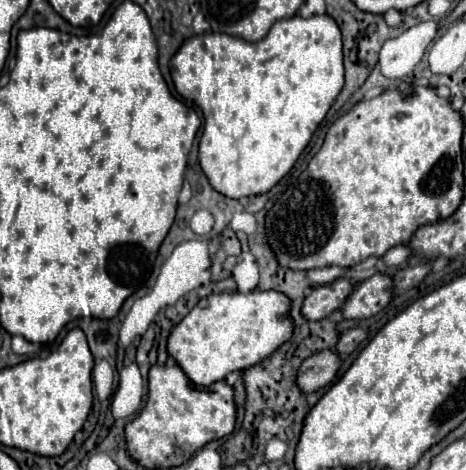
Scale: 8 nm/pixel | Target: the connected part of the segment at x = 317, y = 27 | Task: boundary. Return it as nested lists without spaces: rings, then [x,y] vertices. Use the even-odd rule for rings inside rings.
[[[294,16],[294,18],[286,18],[286,20],[278,20],[272,30],[268,32],[268,36],[260,42],[244,42],[240,38],[234,36],[224,36],[224,34],[200,34],[200,36],[192,36],[192,40],[186,40],[180,48],[180,52],[172,58],[170,62],[170,72],[172,72],[172,82],[176,92],[182,98],[190,98],[204,116],[204,130],[202,130],[202,138],[200,138],[200,148],[198,148],[198,160],[202,166],[202,172],[206,174],[210,186],[220,192],[222,196],[240,200],[244,196],[258,196],[258,194],[266,194],[274,184],[278,184],[288,172],[290,168],[296,164],[298,156],[302,154],[302,150],[308,146],[314,130],[320,126],[320,122],[324,120],[326,112],[330,110],[332,102],[336,100],[336,96],[340,94],[342,86],[344,86],[344,66],[342,66],[342,38],[340,38],[340,28],[338,24],[328,16],[310,16],[310,18],[302,18],[302,16]]]

